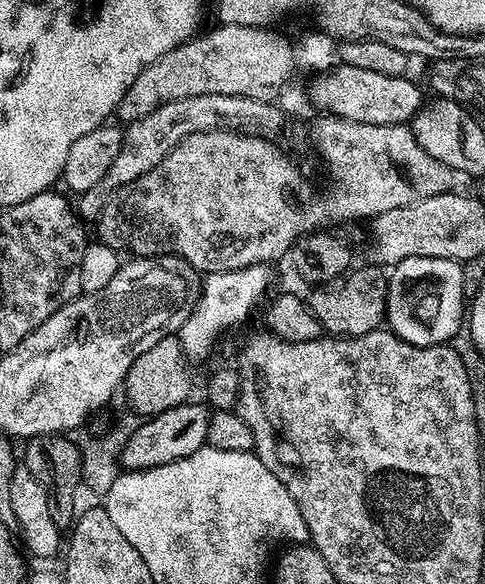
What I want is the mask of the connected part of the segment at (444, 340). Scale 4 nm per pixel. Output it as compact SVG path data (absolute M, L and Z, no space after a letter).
M411 256L395 265L388 276L388 299L385 304L386 326L403 342L411 346L448 344L451 337L463 327L465 317L464 266L455 260L433 259L430 256Z

